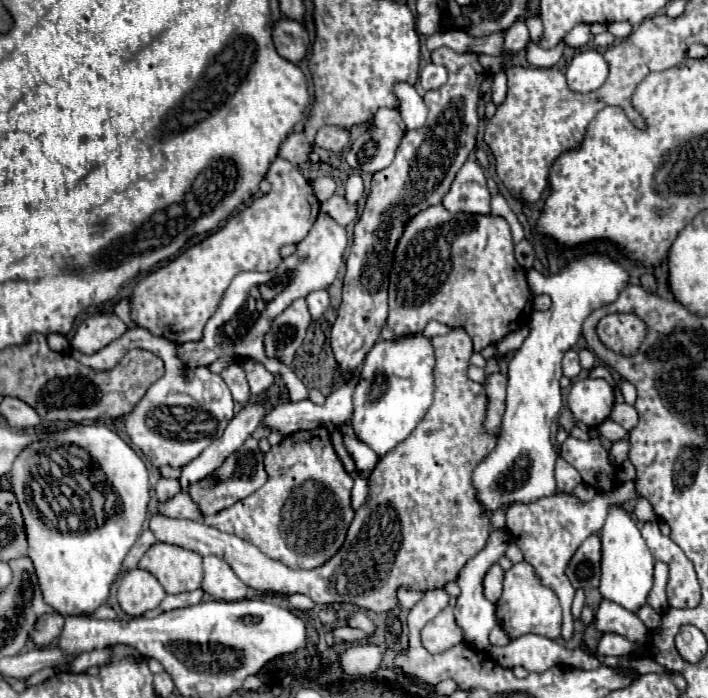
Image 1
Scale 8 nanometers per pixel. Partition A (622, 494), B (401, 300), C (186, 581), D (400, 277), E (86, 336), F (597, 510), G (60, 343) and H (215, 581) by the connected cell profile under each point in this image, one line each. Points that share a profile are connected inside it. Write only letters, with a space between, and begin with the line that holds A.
A F
B D
C
E
G
H

